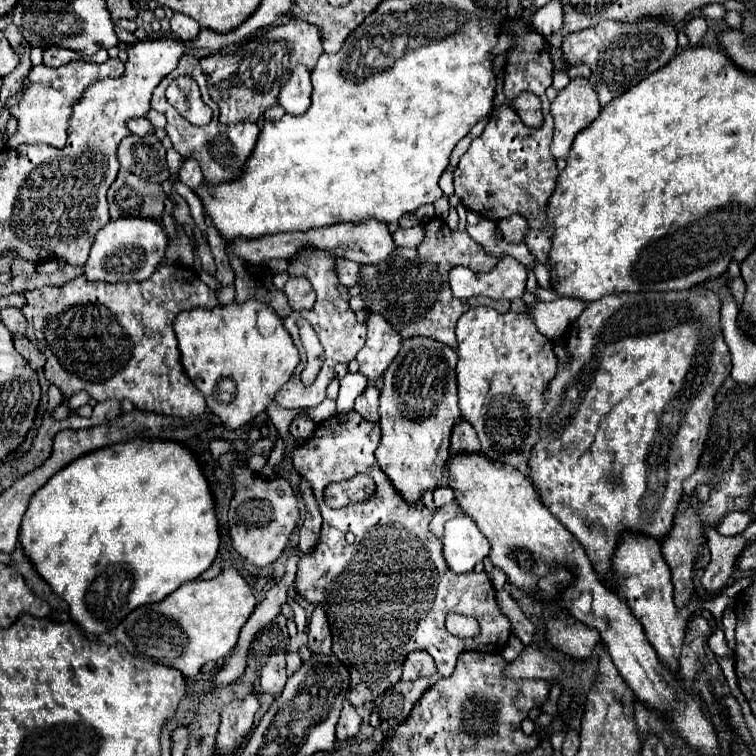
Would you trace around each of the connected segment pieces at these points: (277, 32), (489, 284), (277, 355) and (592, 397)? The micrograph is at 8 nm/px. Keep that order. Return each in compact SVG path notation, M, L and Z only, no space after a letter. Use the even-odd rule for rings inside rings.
M291 18L287 24L273 26L253 38L243 40L235 54L211 54L201 58L201 70L207 74L207 86L211 98L219 104L219 120L227 126L239 122L257 122L263 112L277 104L279 90L291 78L293 62L315 66L319 54L323 54L321 32L315 24L301 18Z
M505 254L497 266L486 274L477 274L465 266L455 266L449 272L449 286L455 298L487 296L493 300L523 298L527 268L513 256Z
M247 300L245 304L233 302L217 308L191 308L181 312L173 324L179 340L181 364L185 372L189 372L187 376L203 392L207 402L207 412L215 414L227 428L241 428L249 420L263 414L267 404L275 398L277 390L293 376L293 370L299 364L299 350L295 348L283 324L277 324L275 332L269 336L263 336L257 330L257 316L265 308L267 304L259 300Z
M661 292L661 294L611 294L603 296L597 302L591 302L589 308L581 314L577 324L571 324L567 332L567 348L573 356L571 364L561 364L555 380L549 384L549 404L543 410L541 416L541 440L535 444L535 452L531 454L531 482L539 490L539 496L543 504L561 520L561 524L573 532L579 542L583 544L587 556L591 558L595 570L607 578L607 572L611 568L611 562L607 560L607 552L611 552L611 544L615 544L615 536L623 532L623 528L631 530L643 530L655 538L663 536L669 532L673 526L673 516L677 502L683 496L681 482L691 476L699 464L699 456L705 448L707 432L709 432L709 422L713 416L713 396L717 388L723 384L723 380L729 376L733 364L731 364L731 354L729 346L725 344L721 326L719 326L719 298L717 296L707 296L703 292ZM613 478L619 478L621 484L615 486ZM585 520L595 520L595 524L601 524L601 528L589 530L585 526Z

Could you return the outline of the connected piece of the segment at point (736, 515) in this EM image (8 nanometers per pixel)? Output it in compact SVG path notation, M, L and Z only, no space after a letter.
M727 512L725 516L719 518L719 522L715 524L715 530L721 536L737 536L741 534L749 524L753 522L751 514L747 512Z

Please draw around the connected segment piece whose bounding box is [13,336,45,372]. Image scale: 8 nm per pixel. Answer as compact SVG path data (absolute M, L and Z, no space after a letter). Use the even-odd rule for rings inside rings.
M13 336L13 342L15 342L15 348L17 352L27 360L27 364L35 370L35 372L43 372L43 366L45 366L45 356L23 336Z

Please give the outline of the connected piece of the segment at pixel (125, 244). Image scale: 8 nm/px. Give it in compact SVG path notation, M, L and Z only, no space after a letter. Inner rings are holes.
M139 218L111 220L105 228L97 232L89 260L83 266L83 272L89 280L141 282L147 280L155 272L155 268L163 262L165 246L167 246L167 234L159 224L151 224L149 220L139 220Z

